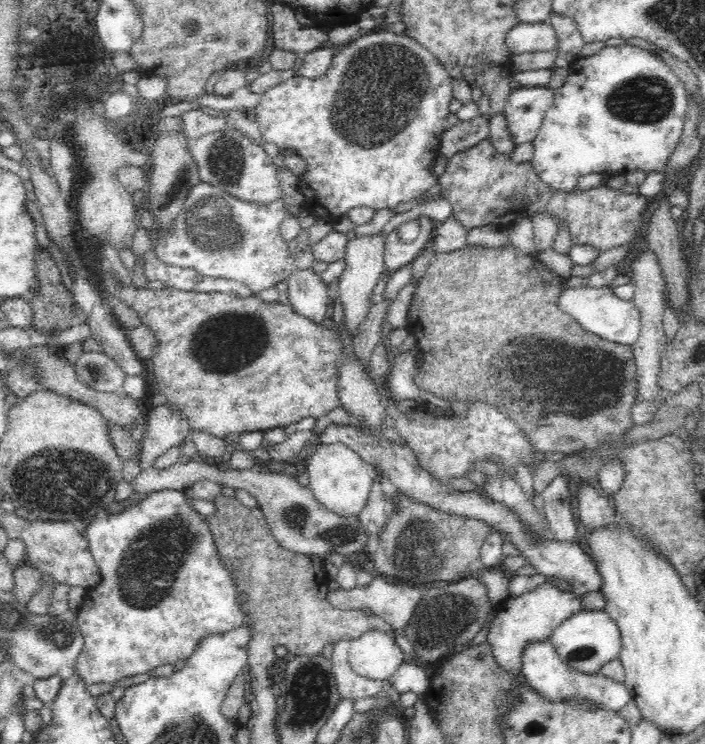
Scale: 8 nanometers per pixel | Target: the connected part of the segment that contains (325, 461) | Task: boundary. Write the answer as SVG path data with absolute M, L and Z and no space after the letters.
M318 444L309 456L308 472L310 472L309 487L316 500L332 514L340 517L354 517L364 508L369 500L374 473L365 460L344 444Z

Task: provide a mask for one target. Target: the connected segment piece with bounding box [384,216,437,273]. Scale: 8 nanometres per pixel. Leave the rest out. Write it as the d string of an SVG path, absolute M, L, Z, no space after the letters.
M420 216L418 223L420 224L420 233L415 240L409 243L403 242L398 237L397 230L386 236L386 246L384 248L386 272L396 272L406 263L412 263L432 240L437 223L427 216Z

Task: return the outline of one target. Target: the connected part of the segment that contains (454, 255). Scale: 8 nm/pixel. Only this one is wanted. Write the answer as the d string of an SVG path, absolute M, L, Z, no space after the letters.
M466 245L460 250L436 254L426 269L424 278L418 283L412 302L408 307L406 329L414 334L417 348L422 356L422 364L413 376L413 381L420 388L444 400L457 398L461 402L466 402L467 405L474 401L486 400L486 403L494 405L506 413L510 420L514 421L517 428L522 430L532 441L539 456L546 454L552 456L570 455L582 449L597 449L604 443L616 440L616 436L622 436L626 434L626 430L636 426L631 414L634 404L638 401L637 366L635 365L633 347L618 342L610 342L600 338L597 334L586 332L560 307L561 294L565 290L568 290L567 279L548 269L537 256L524 254L512 245L500 248Z

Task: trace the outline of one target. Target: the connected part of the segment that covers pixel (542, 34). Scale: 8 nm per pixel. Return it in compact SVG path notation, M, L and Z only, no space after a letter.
M549 22L520 23L506 32L504 43L512 55L548 52L558 49L558 34Z

